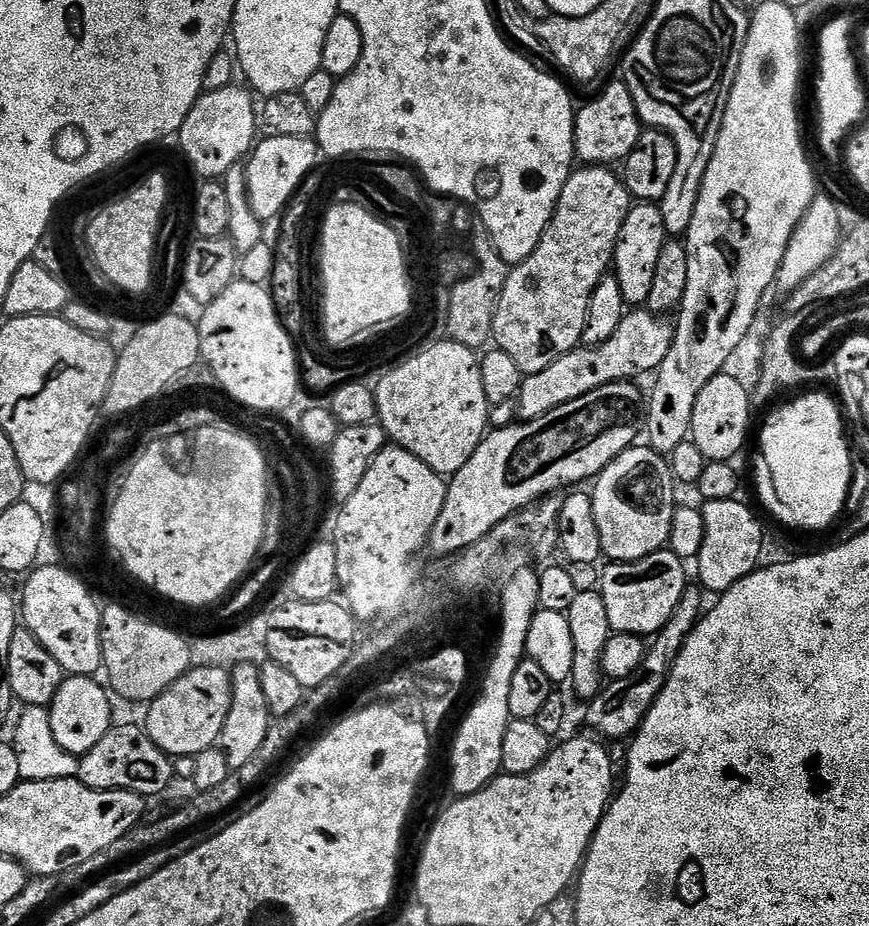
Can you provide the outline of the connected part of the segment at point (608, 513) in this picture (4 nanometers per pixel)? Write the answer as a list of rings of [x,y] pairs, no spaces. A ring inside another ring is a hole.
[[[633,446],[618,454],[595,477],[590,495],[594,502],[594,522],[598,522],[598,538],[602,538],[602,553],[609,561],[625,564],[661,551],[672,536],[672,523],[676,520],[677,481],[672,475],[672,465],[661,453],[647,446]]]

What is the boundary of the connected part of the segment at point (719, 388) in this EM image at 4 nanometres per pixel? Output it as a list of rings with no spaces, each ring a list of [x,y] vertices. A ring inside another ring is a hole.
[[[723,374],[716,376],[698,394],[698,402],[694,402],[694,418],[690,438],[702,450],[707,460],[735,461],[736,455],[744,448],[748,440],[748,419],[754,413],[749,403],[749,389],[740,381],[735,381]]]

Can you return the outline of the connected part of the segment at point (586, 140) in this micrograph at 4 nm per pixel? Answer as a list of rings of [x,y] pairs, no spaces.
[[[623,79],[608,84],[576,114],[576,160],[584,166],[616,166],[627,160],[642,131],[634,98]]]

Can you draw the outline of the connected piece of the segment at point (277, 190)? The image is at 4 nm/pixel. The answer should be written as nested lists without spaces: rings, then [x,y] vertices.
[[[264,136],[253,147],[246,160],[248,174],[248,194],[250,206],[257,218],[269,222],[283,213],[292,201],[292,197],[300,191],[307,176],[313,175],[316,159],[321,159],[320,145],[313,137],[306,138],[274,138]]]

